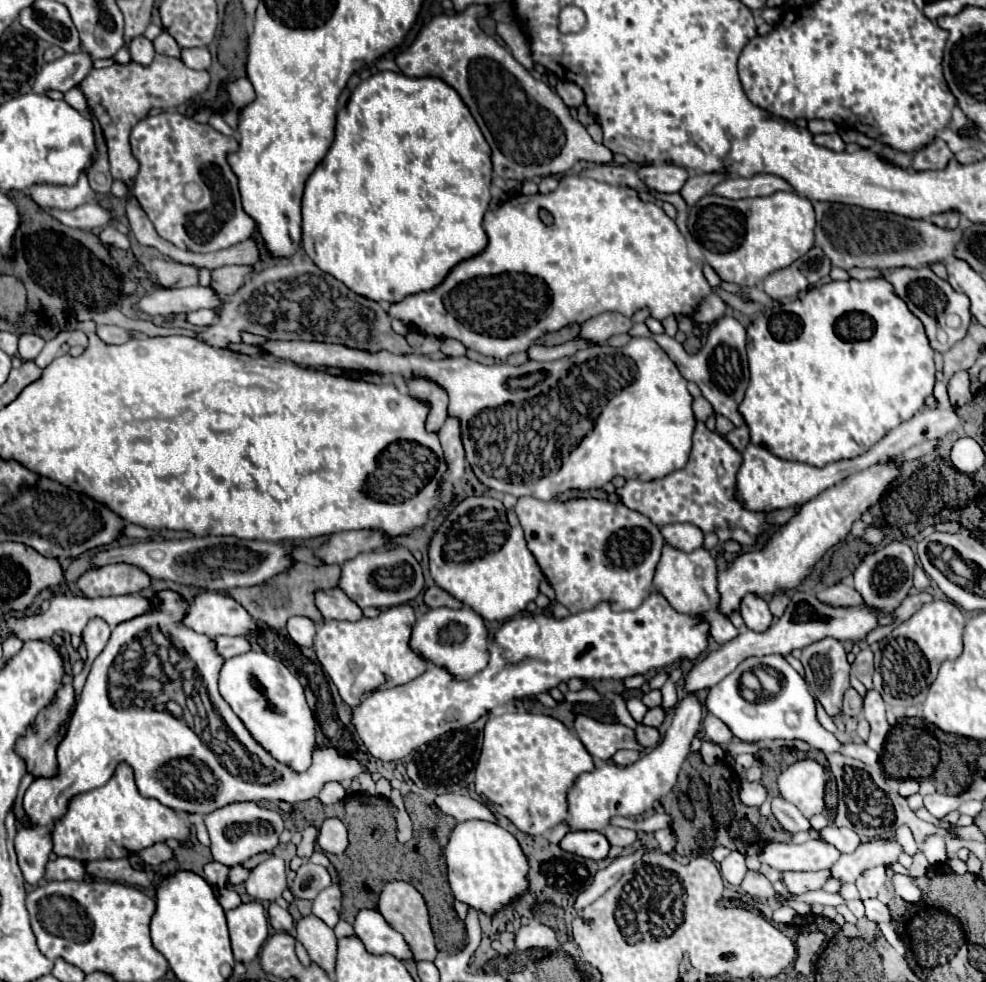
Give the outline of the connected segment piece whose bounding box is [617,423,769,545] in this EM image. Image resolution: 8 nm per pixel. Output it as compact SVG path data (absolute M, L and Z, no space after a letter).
M697 423L691 457L683 469L667 475L665 479L653 479L647 483L629 479L625 487L617 489L617 493L629 509L647 515L657 527L669 523L693 523L703 533L715 531L721 543L735 539L741 545L753 545L757 535L769 525L765 523L765 515L753 515L753 511L745 511L741 503L733 499L733 483L739 465L741 453L733 451L733 447L729 447L721 435L709 431L705 423Z

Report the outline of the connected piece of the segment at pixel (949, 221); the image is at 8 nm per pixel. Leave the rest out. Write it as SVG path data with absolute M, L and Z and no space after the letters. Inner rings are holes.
M951 211L951 213L941 213L941 215L931 215L931 223L943 229L957 229L959 225L959 213Z

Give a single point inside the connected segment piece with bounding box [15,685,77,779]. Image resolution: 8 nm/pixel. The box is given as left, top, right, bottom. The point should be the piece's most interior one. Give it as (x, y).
(38, 747)

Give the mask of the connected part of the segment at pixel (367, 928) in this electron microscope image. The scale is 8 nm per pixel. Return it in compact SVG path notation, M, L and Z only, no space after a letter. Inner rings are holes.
M371 909L359 911L353 927L357 937L363 941L365 949L371 955L393 955L401 961L405 959L415 961L409 943L403 939L401 933L397 933L393 927L387 925L387 921L379 911Z

